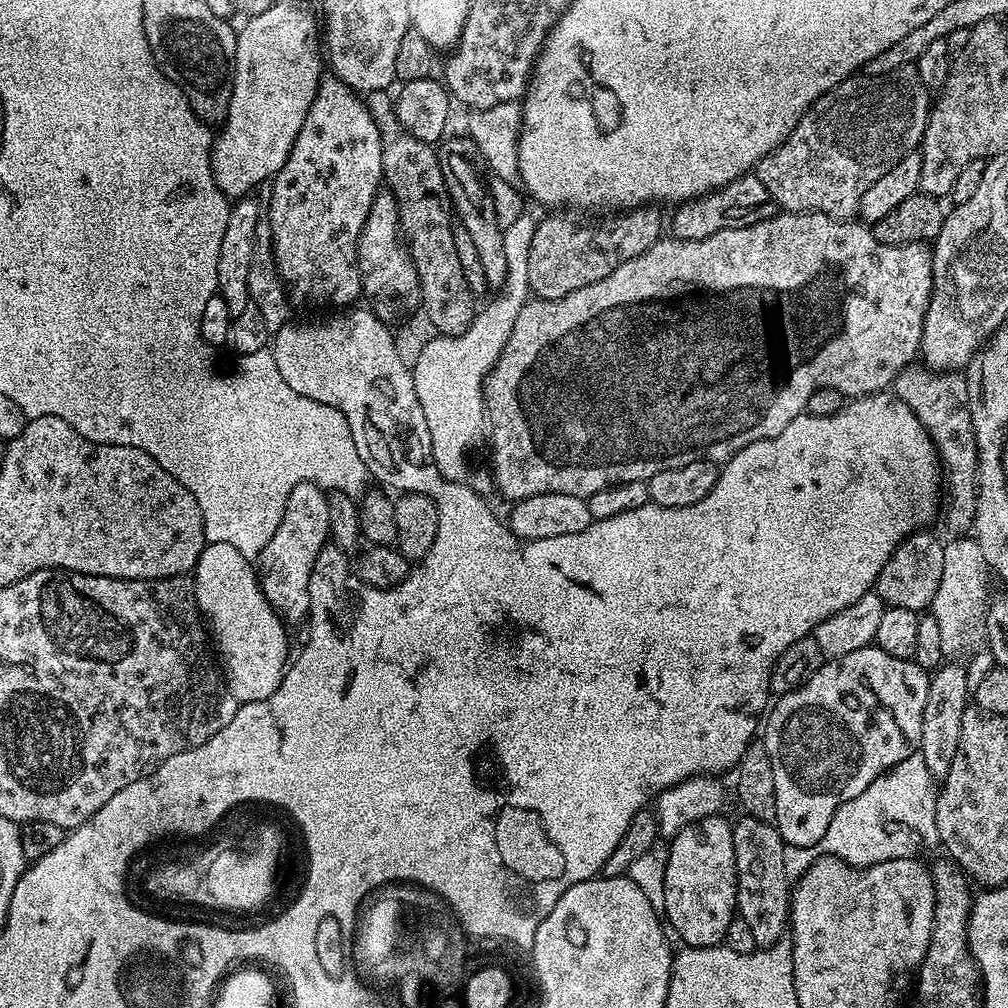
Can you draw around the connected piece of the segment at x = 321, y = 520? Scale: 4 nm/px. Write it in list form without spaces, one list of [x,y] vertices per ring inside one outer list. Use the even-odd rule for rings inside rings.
[[[298,482],[294,490],[288,492],[286,506],[280,513],[278,530],[274,538],[264,541],[254,560],[257,576],[260,577],[260,589],[266,594],[266,602],[289,625],[307,621],[310,606],[310,572],[318,554],[329,543],[329,511],[325,489],[310,482]]]

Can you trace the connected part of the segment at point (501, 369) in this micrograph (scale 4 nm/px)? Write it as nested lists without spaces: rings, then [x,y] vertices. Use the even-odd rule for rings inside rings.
[[[784,212],[758,222],[754,226],[745,228],[727,228],[718,234],[710,234],[710,238],[701,240],[677,240],[675,238],[661,238],[656,241],[650,250],[638,254],[630,262],[622,262],[614,274],[594,282],[590,286],[582,286],[582,290],[574,290],[566,294],[566,298],[557,300],[542,300],[539,298],[529,299],[522,310],[518,310],[518,318],[514,318],[514,330],[510,330],[510,338],[498,358],[498,362],[490,370],[488,377],[484,379],[484,406],[487,419],[490,421],[490,432],[492,428],[492,480],[496,488],[508,499],[508,502],[525,500],[534,494],[543,492],[557,492],[558,494],[574,494],[587,498],[590,494],[598,494],[598,490],[606,490],[615,484],[626,482],[650,481],[654,474],[662,474],[662,470],[670,470],[678,466],[686,466],[695,460],[710,460],[716,462],[727,462],[731,456],[738,454],[746,446],[750,446],[759,440],[774,438],[774,434],[782,434],[794,418],[805,415],[808,399],[814,390],[829,388],[838,390],[845,398],[859,398],[861,396],[872,396],[875,392],[885,391],[895,381],[896,375],[902,369],[917,359],[920,350],[920,339],[924,330],[924,319],[928,309],[928,300],[932,296],[932,253],[924,244],[879,244],[872,237],[871,227],[860,222],[849,222],[847,220],[835,220],[824,216],[821,212]]]

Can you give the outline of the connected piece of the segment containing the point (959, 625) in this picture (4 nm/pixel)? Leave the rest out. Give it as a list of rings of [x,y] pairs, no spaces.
[[[956,536],[949,539],[943,548],[942,579],[938,592],[932,599],[930,614],[941,628],[941,647],[946,658],[956,656],[970,647],[982,630],[983,614],[986,610],[988,593],[986,584],[990,569],[985,561],[982,548],[970,536]]]

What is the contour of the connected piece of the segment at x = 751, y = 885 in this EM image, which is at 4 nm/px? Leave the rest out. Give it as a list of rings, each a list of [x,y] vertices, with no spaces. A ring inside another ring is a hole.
[[[741,815],[740,821],[732,824],[734,838],[734,862],[736,863],[736,910],[740,917],[754,930],[754,942],[757,949],[769,948],[785,939],[790,928],[790,880],[788,868],[784,865],[786,845],[775,823],[759,820],[753,816]]]

